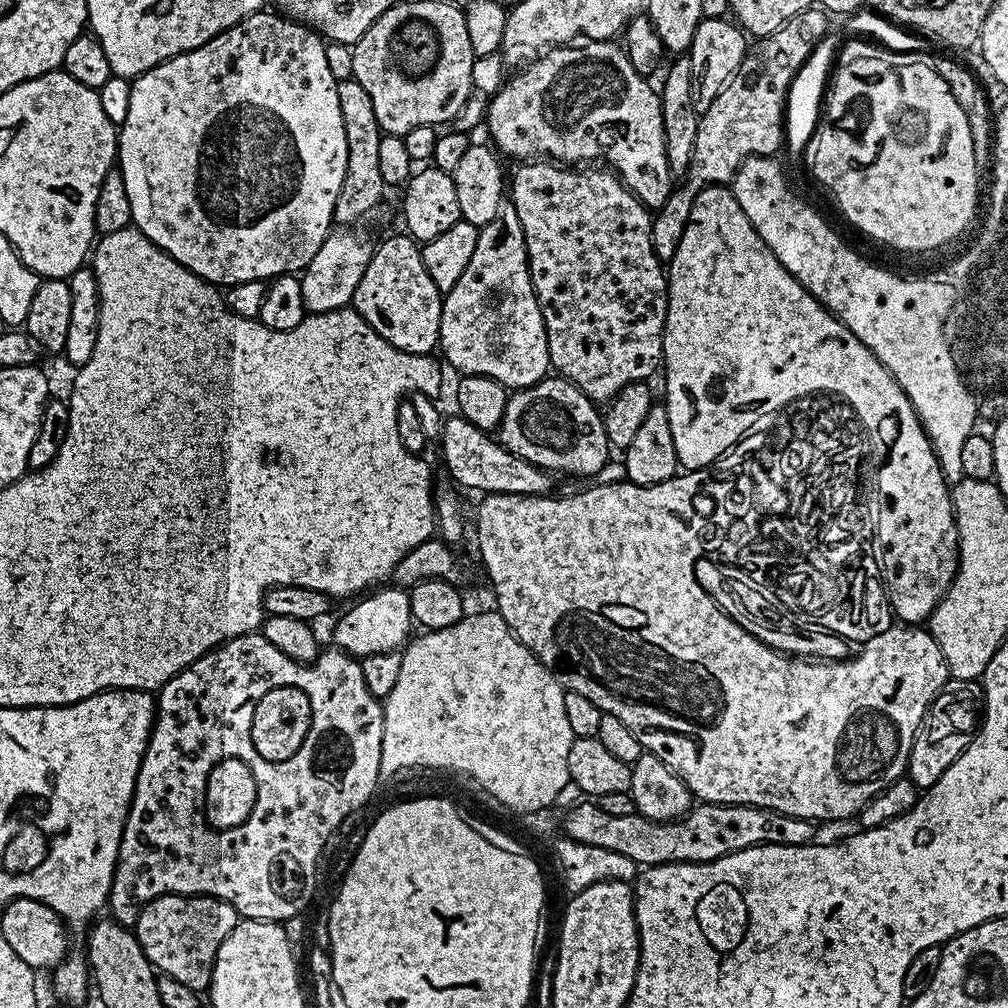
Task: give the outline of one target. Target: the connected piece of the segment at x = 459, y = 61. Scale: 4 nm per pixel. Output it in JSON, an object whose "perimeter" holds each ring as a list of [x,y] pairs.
{"perimeter":[[[406,2],[390,9],[376,20],[376,25],[370,30],[362,46],[355,49],[355,54],[358,82],[366,90],[370,90],[374,102],[378,102],[378,114],[389,137],[407,138],[431,124],[448,126],[463,121],[460,119],[467,114],[468,107],[472,104],[472,47],[460,13],[449,8],[447,3]]]}

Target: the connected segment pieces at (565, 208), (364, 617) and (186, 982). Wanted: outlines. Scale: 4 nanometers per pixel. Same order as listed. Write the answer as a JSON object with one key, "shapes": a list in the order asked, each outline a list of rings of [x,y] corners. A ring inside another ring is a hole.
{"shapes":[[[[533,167],[531,170],[525,171],[524,176],[520,180],[520,190],[518,186],[518,202],[520,198],[520,209],[518,209],[518,215],[522,226],[526,230],[526,238],[528,239],[528,245],[530,246],[530,254],[534,258],[534,266],[536,267],[536,281],[538,282],[538,290],[540,291],[540,297],[542,298],[542,306],[544,307],[544,313],[548,319],[548,345],[552,351],[552,371],[561,381],[567,382],[580,393],[581,398],[596,411],[597,416],[601,418],[611,417],[615,412],[617,405],[624,400],[624,395],[627,394],[632,388],[636,388],[639,384],[648,384],[652,382],[652,379],[657,379],[658,373],[662,368],[662,338],[664,337],[664,311],[668,305],[668,261],[669,257],[664,256],[665,249],[663,248],[662,241],[658,235],[657,229],[654,227],[653,217],[649,216],[644,208],[632,199],[632,197],[625,191],[619,183],[613,182],[608,178],[588,178],[585,184],[575,184],[575,179],[569,178],[567,175],[561,174],[556,170],[549,170],[547,167]]],[[[379,596],[373,600],[363,600],[357,604],[350,604],[347,608],[336,613],[323,625],[323,647],[337,652],[337,657],[347,661],[399,658],[408,651],[418,632],[412,596]]],[[[160,892],[136,908],[130,939],[157,976],[171,978],[186,989],[204,994],[222,946],[241,922],[242,913],[236,904],[214,892]]]]}

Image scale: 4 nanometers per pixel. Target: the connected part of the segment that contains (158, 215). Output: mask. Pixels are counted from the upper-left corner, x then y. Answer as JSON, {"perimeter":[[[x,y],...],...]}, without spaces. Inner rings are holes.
{"perimeter":[[[261,10],[253,16],[247,16],[241,24],[226,29],[218,34],[218,38],[206,42],[206,46],[139,77],[132,84],[130,118],[124,123],[118,140],[118,156],[124,165],[126,186],[130,186],[132,220],[158,242],[165,244],[194,271],[201,272],[206,279],[221,286],[269,278],[275,272],[288,272],[299,264],[307,265],[321,247],[320,239],[326,236],[328,216],[342,190],[342,182],[346,182],[348,127],[342,114],[340,83],[338,78],[334,78],[334,66],[330,66],[332,48],[329,41],[299,19],[289,18],[276,10],[268,11]]]}

